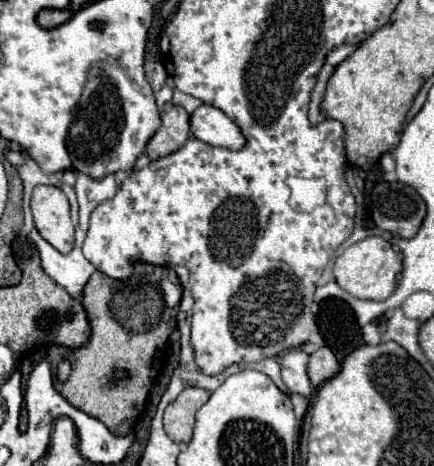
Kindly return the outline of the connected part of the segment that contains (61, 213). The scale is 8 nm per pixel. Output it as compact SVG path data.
M37 186L31 198L31 212L39 234L61 254L73 250L75 226L69 216L69 200L57 186Z

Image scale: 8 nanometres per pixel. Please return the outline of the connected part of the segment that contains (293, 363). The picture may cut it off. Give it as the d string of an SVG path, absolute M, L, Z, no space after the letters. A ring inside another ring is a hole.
M291 350L287 356L283 356L281 376L283 376L285 386L293 394L299 394L299 396L309 400L311 394L313 394L313 388L311 388L309 378L307 378L307 358L309 356L305 352Z

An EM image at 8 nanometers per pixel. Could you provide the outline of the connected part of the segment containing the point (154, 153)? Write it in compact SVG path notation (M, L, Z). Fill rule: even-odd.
M173 106L169 112L161 116L161 128L149 140L147 156L151 160L169 156L171 152L177 152L189 136L191 136L189 114L183 108Z

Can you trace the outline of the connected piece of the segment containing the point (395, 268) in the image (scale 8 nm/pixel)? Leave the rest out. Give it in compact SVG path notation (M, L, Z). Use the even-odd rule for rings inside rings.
M369 236L353 246L349 246L335 260L335 280L337 284L361 300L385 300L397 288L397 274L403 268L401 254L393 250L393 246L381 236Z

